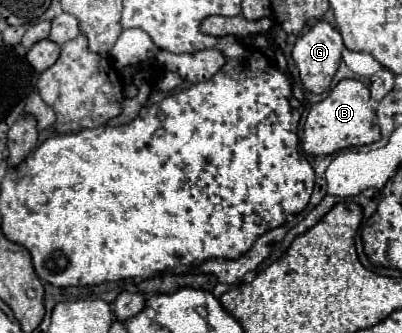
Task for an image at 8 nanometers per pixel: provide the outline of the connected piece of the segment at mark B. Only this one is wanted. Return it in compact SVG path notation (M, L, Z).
M343 79L335 85L335 89L323 101L311 105L305 129L303 129L303 151L307 155L331 155L345 147L369 145L381 139L379 125L375 119L375 111L369 103L369 89L365 83L357 79Z

